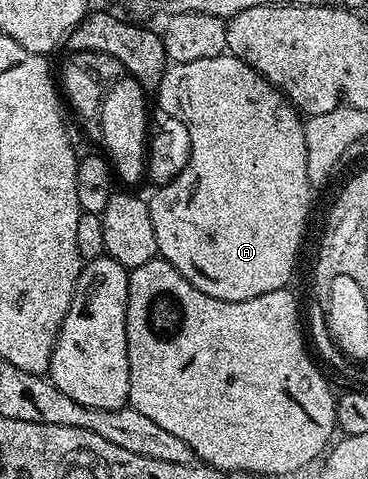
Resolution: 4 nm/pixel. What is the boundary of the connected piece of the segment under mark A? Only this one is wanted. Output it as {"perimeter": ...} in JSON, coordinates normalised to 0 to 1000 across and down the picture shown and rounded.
{"perimeter":[[[620,111],[595,119],[552,119],[552,127],[470,132],[448,142],[448,159],[421,194],[427,215],[459,244],[503,257],[516,278],[514,340],[473,376],[429,388],[416,409],[402,409],[410,470],[421,470],[421,503],[435,539],[457,545],[530,603],[606,628],[671,628],[682,620],[715,620],[715,612],[772,608],[788,597],[785,580],[807,557],[807,530],[818,524],[818,497],[829,491],[829,463],[840,457],[840,405],[834,378],[834,303],[829,259],[804,223],[764,196],[745,175],[726,171],[682,136]]]}

